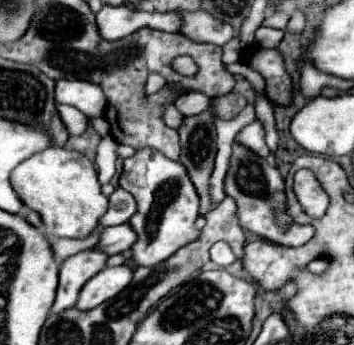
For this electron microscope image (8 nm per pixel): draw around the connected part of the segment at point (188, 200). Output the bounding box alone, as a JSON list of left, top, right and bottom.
[120,148,200,266]

